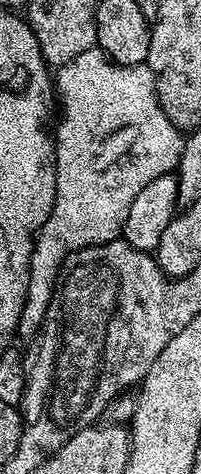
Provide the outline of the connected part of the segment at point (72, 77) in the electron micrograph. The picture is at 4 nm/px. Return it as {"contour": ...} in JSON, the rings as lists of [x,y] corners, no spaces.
{"contour":[[[97,46],[84,50],[84,54],[72,58],[68,63],[61,65],[61,67],[57,69],[56,100],[60,105],[60,112],[62,108],[62,121],[58,124],[58,132],[56,128],[56,131],[53,133],[54,169],[56,170],[56,202],[52,206],[52,214],[48,214],[48,222],[44,222],[44,226],[39,230],[34,242],[32,258],[30,259],[28,294],[26,295],[26,301],[22,307],[20,322],[18,323],[17,335],[19,337],[30,335],[30,337],[33,337],[35,333],[41,329],[42,321],[46,318],[46,308],[49,306],[50,299],[54,297],[56,291],[56,281],[59,279],[63,262],[65,262],[73,252],[79,252],[81,248],[91,248],[97,244],[107,244],[109,240],[119,239],[122,235],[124,222],[128,218],[128,210],[132,210],[132,202],[136,202],[136,194],[140,194],[140,190],[144,190],[144,186],[148,186],[148,182],[173,173],[178,167],[178,159],[182,153],[183,133],[170,121],[168,114],[162,109],[158,101],[158,91],[156,90],[154,75],[146,63],[124,66],[123,64],[116,64],[113,60],[107,58],[102,49]]]}

